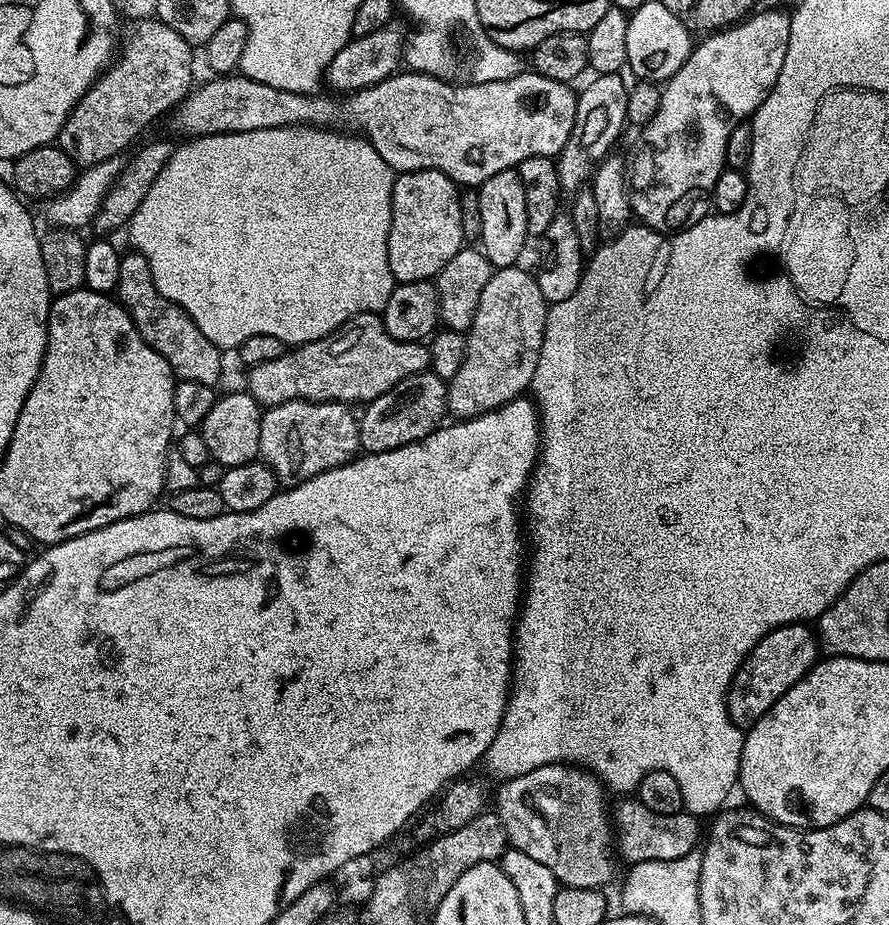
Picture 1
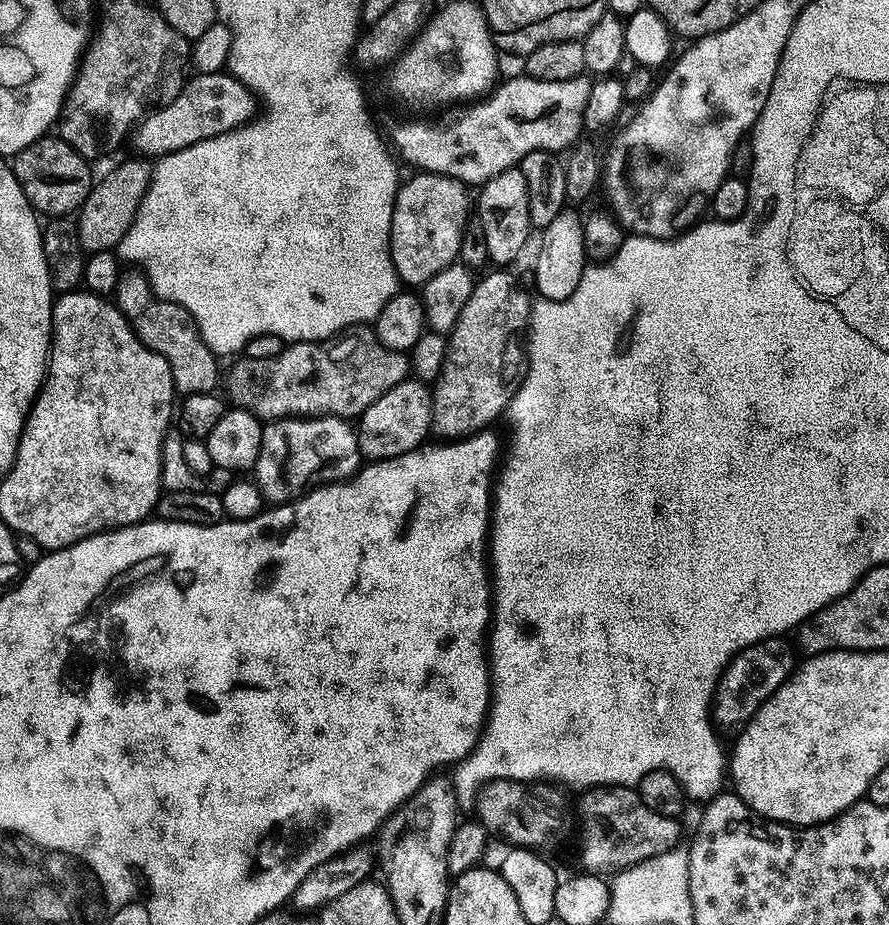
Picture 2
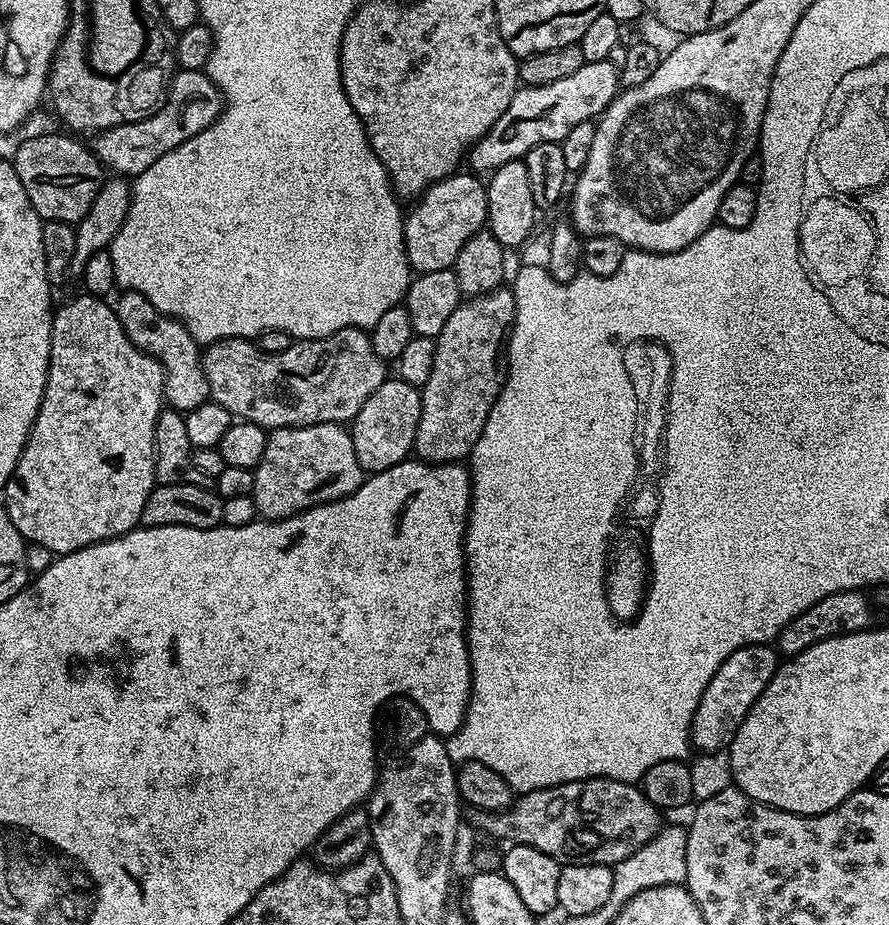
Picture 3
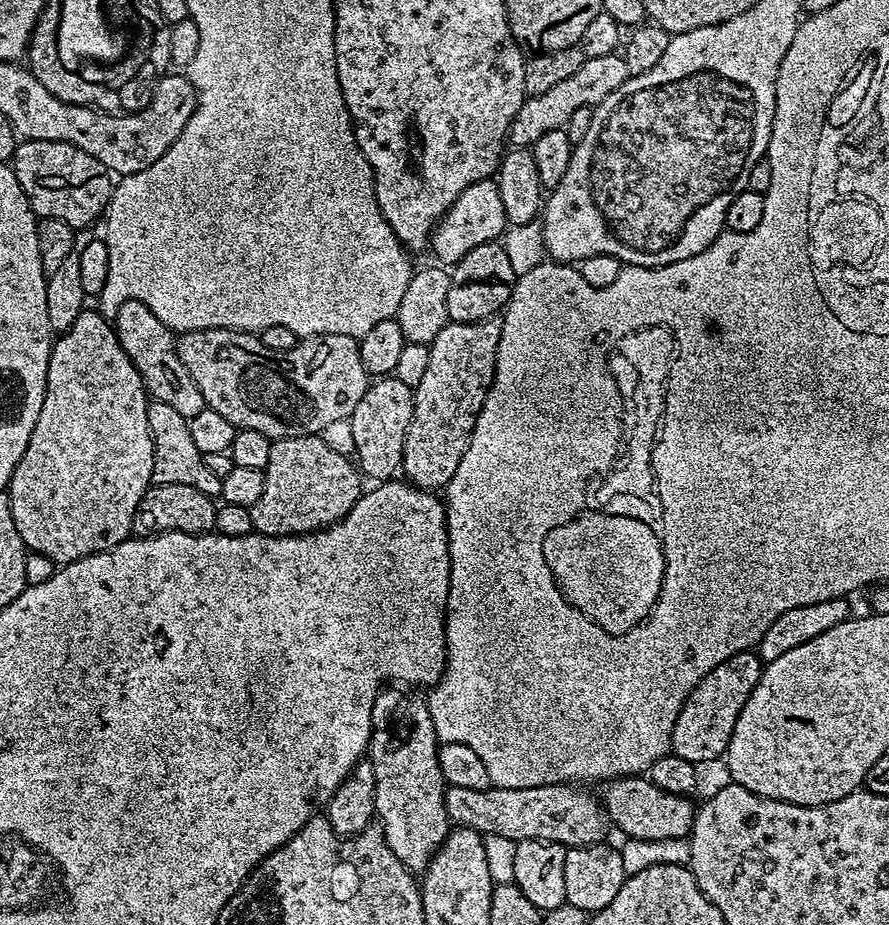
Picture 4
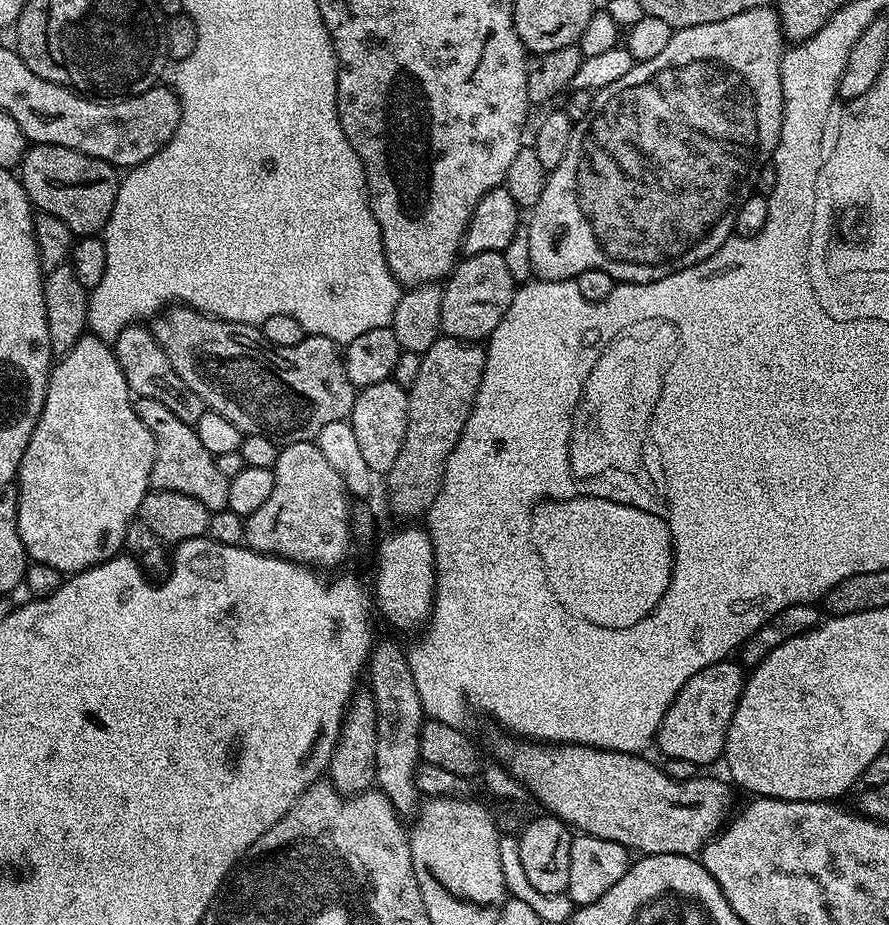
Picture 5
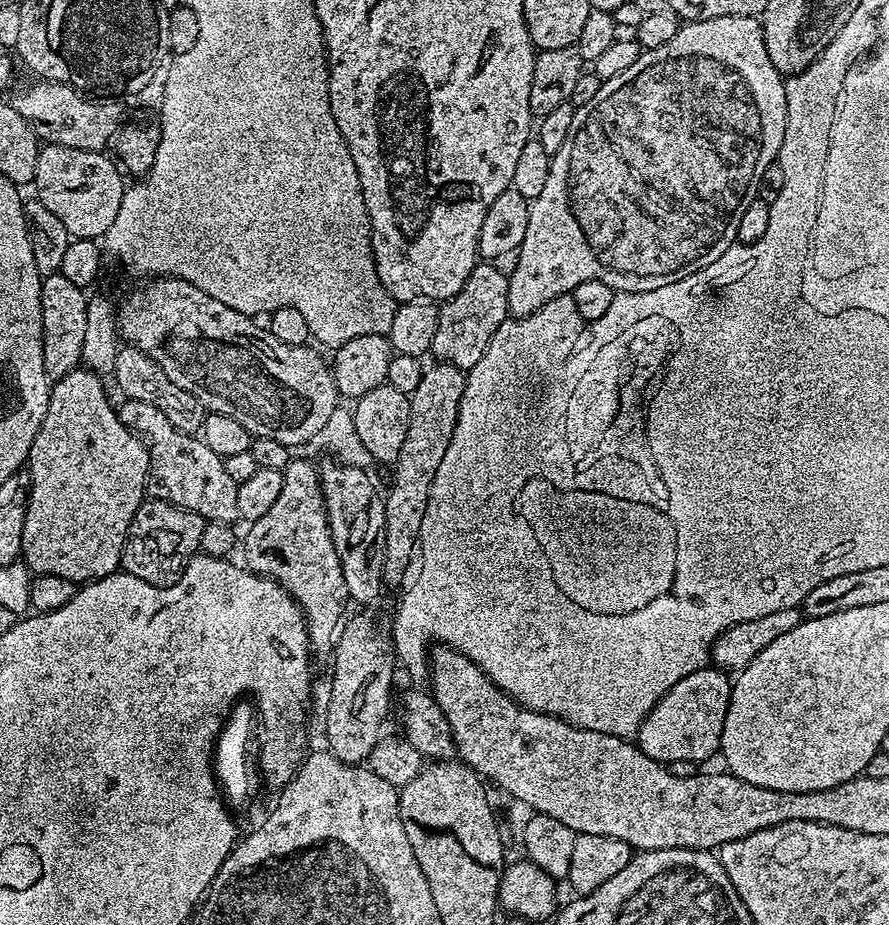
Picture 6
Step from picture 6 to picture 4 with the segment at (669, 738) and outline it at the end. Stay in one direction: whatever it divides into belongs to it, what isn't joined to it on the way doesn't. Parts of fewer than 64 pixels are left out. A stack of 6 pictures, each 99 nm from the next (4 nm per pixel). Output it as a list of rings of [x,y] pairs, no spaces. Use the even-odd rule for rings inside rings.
[[[755,651],[740,652],[726,662],[714,666],[698,686],[686,698],[672,731],[671,755],[686,758],[686,762],[703,766],[711,760],[725,755],[730,742],[730,734],[734,734],[734,722],[738,722],[738,714],[742,714],[742,706],[746,706],[746,698],[758,686],[758,678],[762,671],[762,661]]]

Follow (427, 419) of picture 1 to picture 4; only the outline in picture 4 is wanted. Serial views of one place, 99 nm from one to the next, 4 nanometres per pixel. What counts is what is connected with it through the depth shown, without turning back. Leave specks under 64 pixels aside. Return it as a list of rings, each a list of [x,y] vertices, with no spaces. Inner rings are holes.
[[[390,375],[371,381],[362,394],[358,406],[354,406],[350,417],[352,424],[352,448],[356,451],[355,463],[361,473],[372,482],[393,479],[401,471],[402,446],[406,442],[406,430],[410,430],[412,421],[412,394],[414,389],[406,382],[398,382]]]

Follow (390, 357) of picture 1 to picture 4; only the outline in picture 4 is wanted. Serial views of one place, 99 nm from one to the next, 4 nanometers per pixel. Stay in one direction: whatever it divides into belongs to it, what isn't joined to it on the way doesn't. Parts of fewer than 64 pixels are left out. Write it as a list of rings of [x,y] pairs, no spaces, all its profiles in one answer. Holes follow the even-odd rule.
[[[211,328],[210,330],[194,330],[185,332],[176,341],[178,356],[182,358],[182,366],[190,370],[190,378],[202,390],[202,398],[207,407],[218,410],[222,418],[227,418],[235,428],[245,428],[246,430],[258,430],[258,434],[266,434],[271,440],[285,440],[286,438],[298,438],[299,436],[315,436],[323,433],[323,428],[328,428],[331,424],[336,424],[339,420],[347,421],[351,417],[354,406],[362,399],[362,394],[366,394],[370,377],[366,366],[362,366],[362,354],[360,353],[360,341],[357,337],[347,336],[346,334],[326,334],[325,336],[309,336],[301,339],[294,350],[279,352],[278,350],[266,350],[262,346],[259,335],[251,332],[235,332],[232,328]]]

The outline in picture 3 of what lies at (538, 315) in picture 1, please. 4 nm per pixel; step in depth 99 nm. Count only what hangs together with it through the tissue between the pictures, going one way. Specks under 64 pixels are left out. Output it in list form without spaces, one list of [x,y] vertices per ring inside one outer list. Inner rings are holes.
[[[501,286],[493,292],[465,299],[435,336],[434,366],[426,386],[420,389],[420,417],[414,449],[419,459],[430,464],[455,464],[471,457],[472,447],[478,442],[482,426],[486,426],[486,418],[504,385],[506,341],[508,333],[512,331],[515,313],[511,287]]]

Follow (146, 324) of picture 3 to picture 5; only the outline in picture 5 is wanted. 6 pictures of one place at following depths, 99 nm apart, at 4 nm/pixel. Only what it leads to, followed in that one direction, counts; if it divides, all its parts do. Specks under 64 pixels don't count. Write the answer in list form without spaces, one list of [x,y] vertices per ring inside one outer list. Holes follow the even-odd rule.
[[[140,322],[128,324],[114,341],[118,366],[122,366],[129,392],[133,397],[154,398],[162,402],[162,406],[168,407],[173,414],[178,414],[182,422],[195,426],[206,410],[202,398],[198,398],[198,394],[194,394],[194,390],[190,390],[190,386],[186,386],[182,378],[178,378],[178,374],[170,366],[170,358],[166,358],[162,346],[158,346],[151,327],[144,325],[143,328],[142,325]]]

